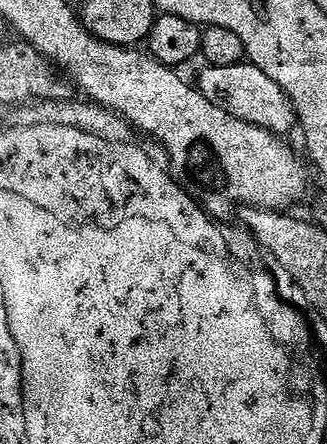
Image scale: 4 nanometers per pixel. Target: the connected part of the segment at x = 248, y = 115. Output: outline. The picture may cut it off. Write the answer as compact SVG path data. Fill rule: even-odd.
M243 63L232 67L212 65L203 70L196 80L196 88L202 92L204 99L208 99L208 103L220 107L220 111L228 111L228 115L244 119L244 123L266 129L269 133L286 135L290 128L295 128L296 114L290 96L272 79L268 79L260 67Z

